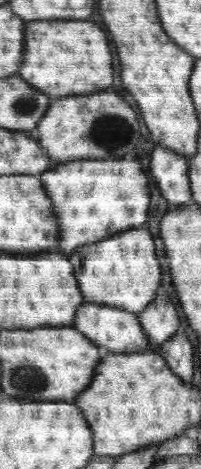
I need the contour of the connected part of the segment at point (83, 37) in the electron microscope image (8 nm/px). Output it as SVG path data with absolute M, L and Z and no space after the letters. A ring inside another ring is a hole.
M92 20L26 22L26 60L20 76L48 96L88 94L110 88L114 82L114 56L104 28Z

